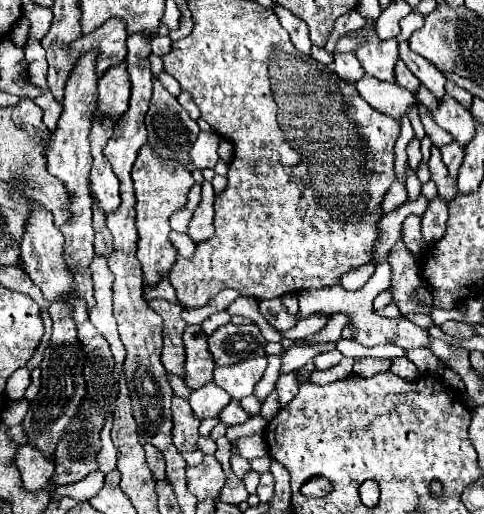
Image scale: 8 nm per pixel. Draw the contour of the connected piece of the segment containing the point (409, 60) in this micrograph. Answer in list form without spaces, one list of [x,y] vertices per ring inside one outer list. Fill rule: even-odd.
[[[408,42],[400,44],[400,58],[406,62],[406,66],[412,70],[412,74],[436,96],[436,100],[440,102],[444,92],[444,84],[446,84],[446,76],[428,60],[420,58],[416,52],[412,52],[408,48]]]

